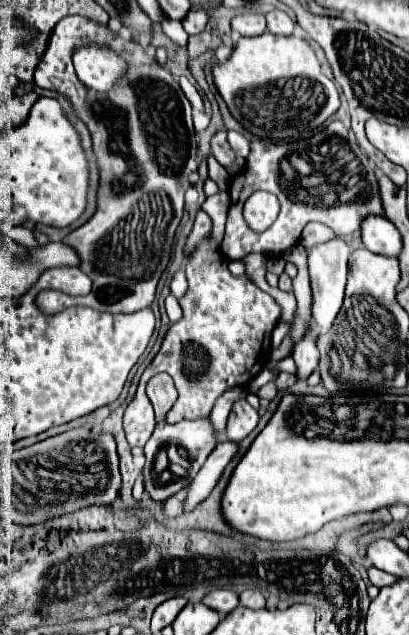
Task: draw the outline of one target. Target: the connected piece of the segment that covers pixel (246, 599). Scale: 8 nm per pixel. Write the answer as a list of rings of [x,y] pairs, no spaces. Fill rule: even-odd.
[[[246,589],[246,591],[242,591],[240,593],[240,603],[244,607],[250,607],[250,609],[262,609],[262,607],[266,607],[266,599],[260,593],[260,589]]]

